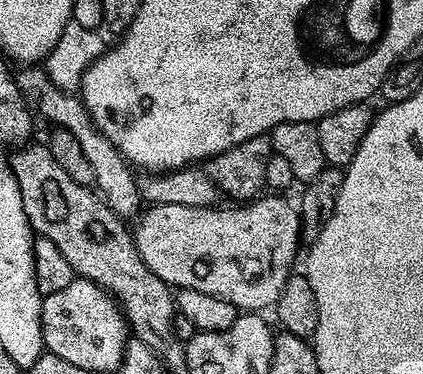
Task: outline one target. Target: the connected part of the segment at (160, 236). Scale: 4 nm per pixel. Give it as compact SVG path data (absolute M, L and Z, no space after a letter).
M266 193L241 205L226 206L230 207L167 203L147 206L137 216L138 224L132 227L134 244L144 265L148 265L148 269L152 269L152 273L156 273L156 277L171 289L200 289L200 293L212 293L216 297L224 297L224 301L232 301L239 312L265 312L265 307L273 308L277 304L280 289L284 289L295 270L294 258L298 255L298 243L302 239L302 217L297 206L278 193Z

